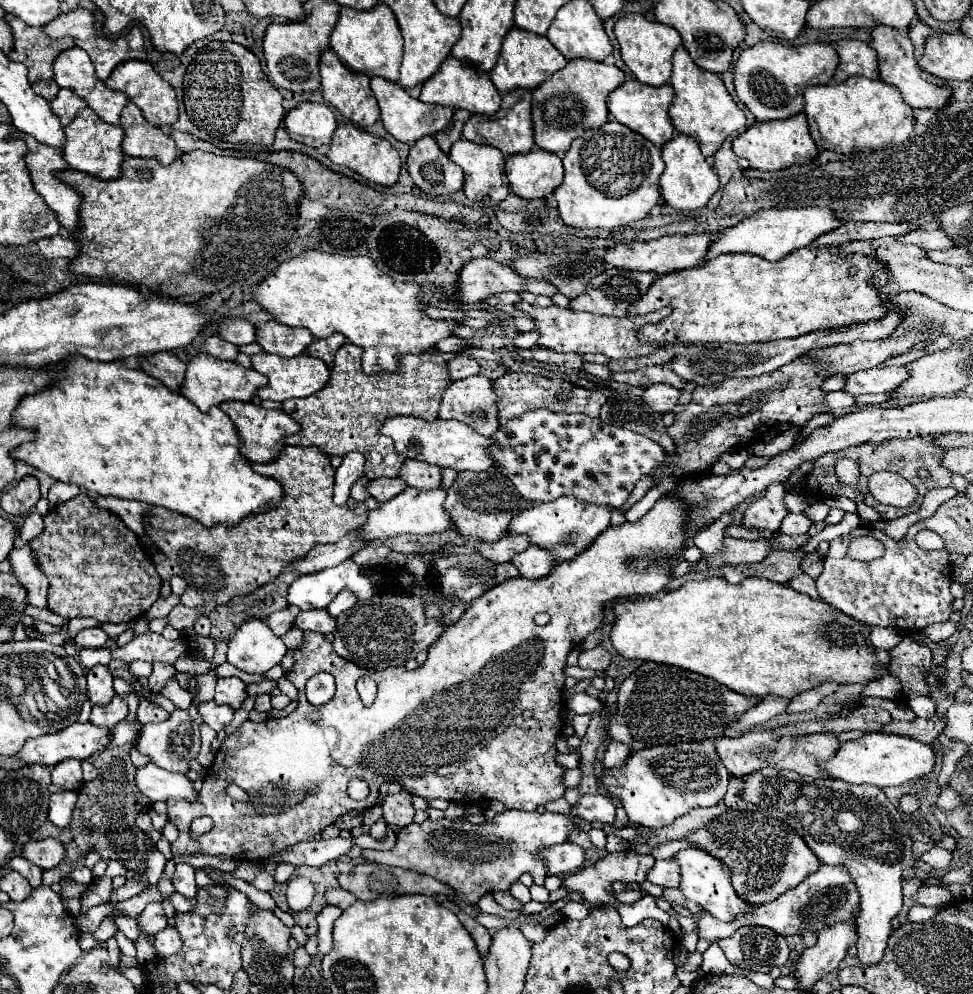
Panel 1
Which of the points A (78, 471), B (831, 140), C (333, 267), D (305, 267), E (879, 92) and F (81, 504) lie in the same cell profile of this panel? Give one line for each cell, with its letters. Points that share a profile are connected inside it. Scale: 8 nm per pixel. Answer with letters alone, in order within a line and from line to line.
A
B E
C D
F

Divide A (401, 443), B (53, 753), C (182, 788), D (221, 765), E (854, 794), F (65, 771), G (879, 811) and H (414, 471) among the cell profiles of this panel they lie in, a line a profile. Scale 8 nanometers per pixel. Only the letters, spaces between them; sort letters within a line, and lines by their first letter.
A
B
C
D
E G
F
H

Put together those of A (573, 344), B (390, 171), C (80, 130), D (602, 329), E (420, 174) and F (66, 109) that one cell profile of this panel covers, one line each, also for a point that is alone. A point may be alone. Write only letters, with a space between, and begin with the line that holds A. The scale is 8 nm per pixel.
A D
B
C
E
F

